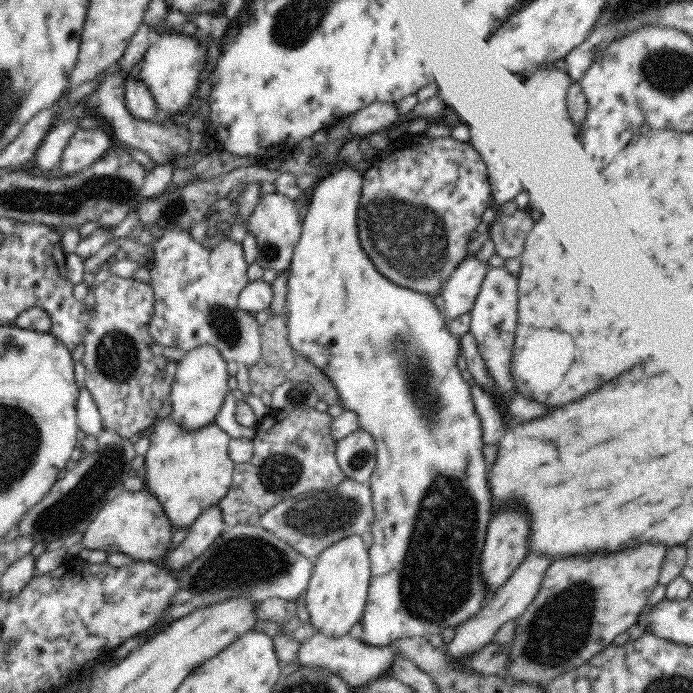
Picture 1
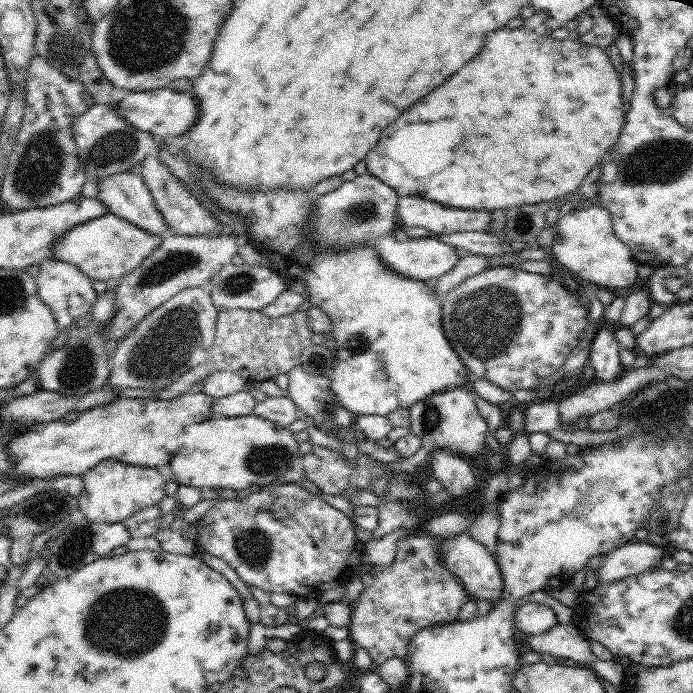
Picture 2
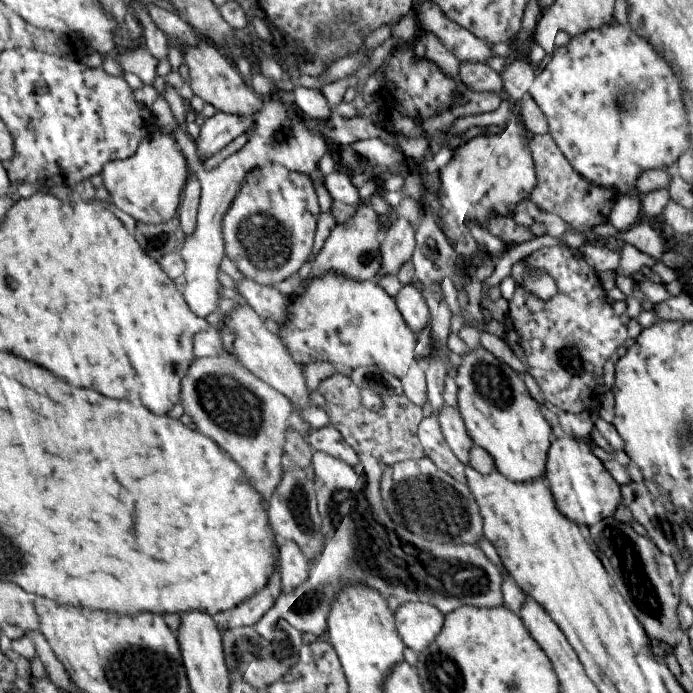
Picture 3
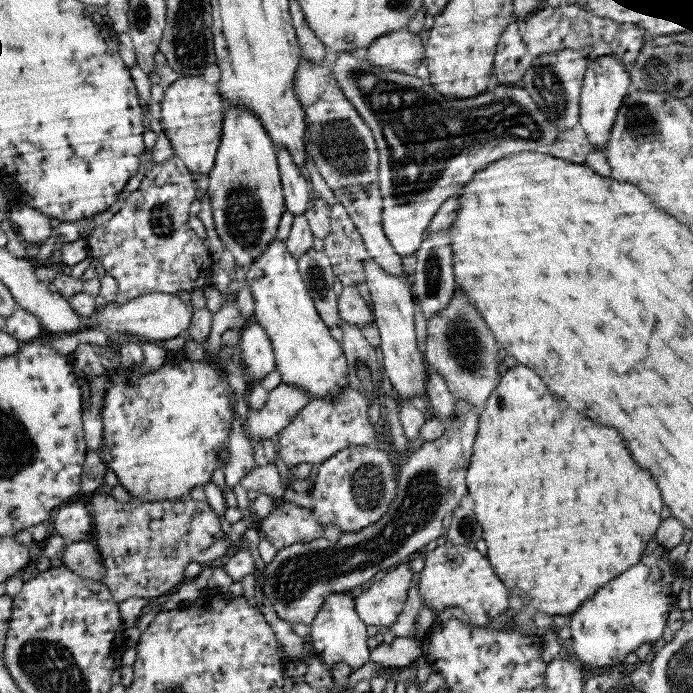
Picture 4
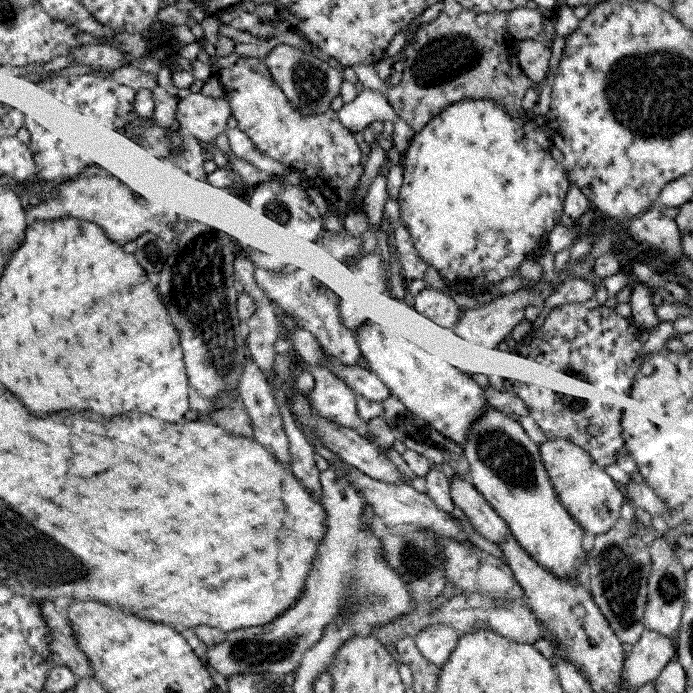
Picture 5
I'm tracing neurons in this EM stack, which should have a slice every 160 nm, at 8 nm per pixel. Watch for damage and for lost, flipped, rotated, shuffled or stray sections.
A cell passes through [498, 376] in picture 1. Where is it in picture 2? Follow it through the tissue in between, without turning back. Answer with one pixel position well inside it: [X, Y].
[418, 211]

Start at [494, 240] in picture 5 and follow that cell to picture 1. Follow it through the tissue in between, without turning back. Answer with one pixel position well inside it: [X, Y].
[137, 95]

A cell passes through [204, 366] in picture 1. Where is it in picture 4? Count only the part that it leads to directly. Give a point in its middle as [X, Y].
[249, 207]

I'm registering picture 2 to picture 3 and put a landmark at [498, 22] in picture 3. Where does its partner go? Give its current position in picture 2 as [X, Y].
[598, 620]

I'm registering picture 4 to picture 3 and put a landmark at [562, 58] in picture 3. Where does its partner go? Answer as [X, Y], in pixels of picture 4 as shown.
[40, 510]

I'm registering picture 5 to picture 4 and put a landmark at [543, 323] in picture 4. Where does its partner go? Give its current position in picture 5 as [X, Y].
[170, 467]

